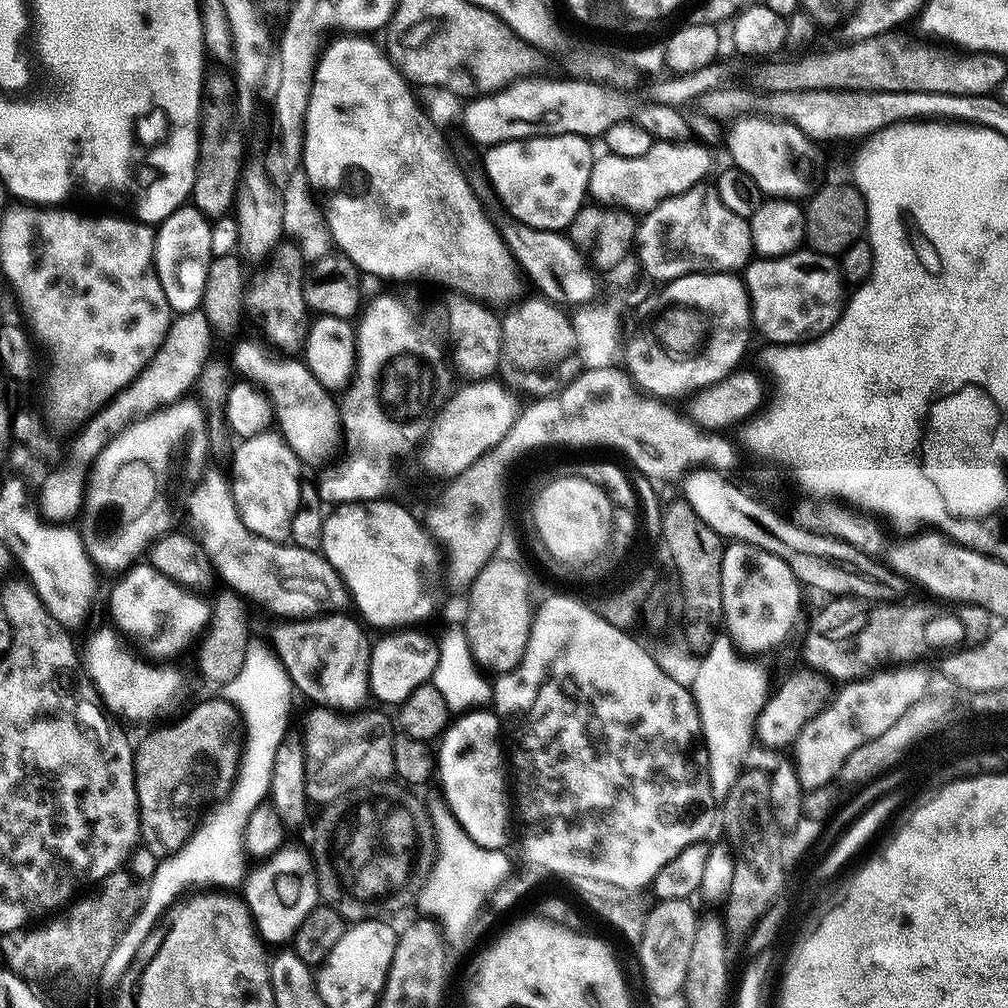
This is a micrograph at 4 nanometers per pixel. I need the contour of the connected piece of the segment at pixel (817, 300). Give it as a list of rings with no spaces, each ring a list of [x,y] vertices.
[[[797,250],[785,256],[753,258],[743,269],[742,279],[748,292],[748,302],[752,305],[755,331],[760,331],[772,346],[803,344],[805,340],[818,339],[838,322],[846,303],[846,285],[840,275],[839,263],[833,257],[811,250]]]

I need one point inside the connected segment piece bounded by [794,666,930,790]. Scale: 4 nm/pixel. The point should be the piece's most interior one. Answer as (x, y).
(867, 707)

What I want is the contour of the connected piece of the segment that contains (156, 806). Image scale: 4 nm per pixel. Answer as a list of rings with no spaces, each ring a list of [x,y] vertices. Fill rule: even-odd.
[[[204,700],[185,720],[154,732],[134,748],[140,839],[155,858],[173,856],[198,827],[196,788],[231,789],[239,770],[244,723],[231,701]]]

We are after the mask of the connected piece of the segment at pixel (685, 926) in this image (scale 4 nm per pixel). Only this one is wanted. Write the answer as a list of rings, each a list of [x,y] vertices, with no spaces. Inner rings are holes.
[[[691,899],[670,900],[653,903],[644,919],[642,938],[638,945],[640,964],[644,967],[644,980],[648,988],[660,1000],[680,996],[690,970],[690,954],[694,954],[694,938],[698,934],[701,917]]]

